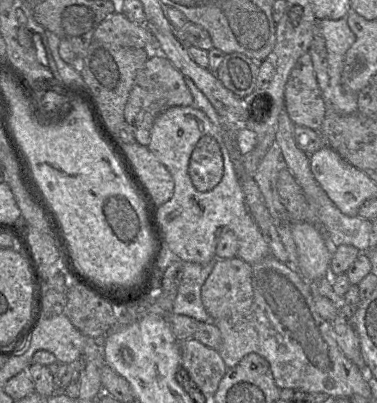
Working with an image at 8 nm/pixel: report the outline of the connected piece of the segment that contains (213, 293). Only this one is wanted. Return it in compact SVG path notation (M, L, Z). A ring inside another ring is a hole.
M238 257L217 259L201 290L203 306L213 322L224 318L243 318L253 303L252 265Z

